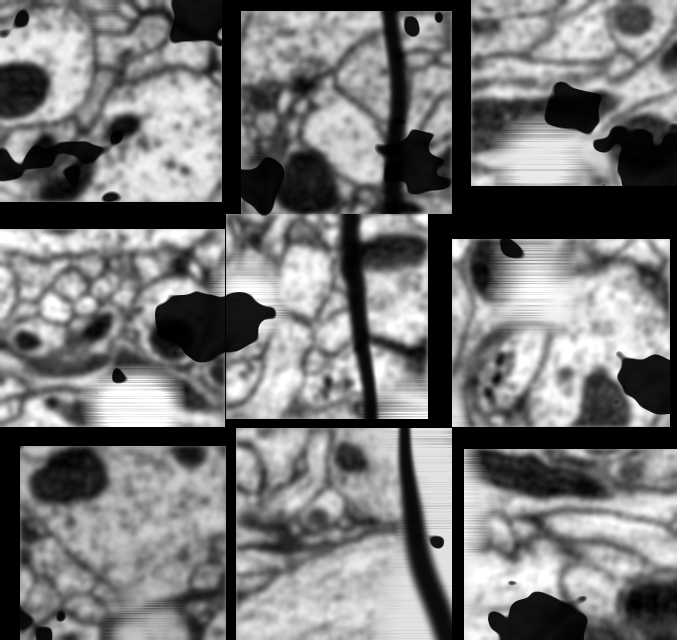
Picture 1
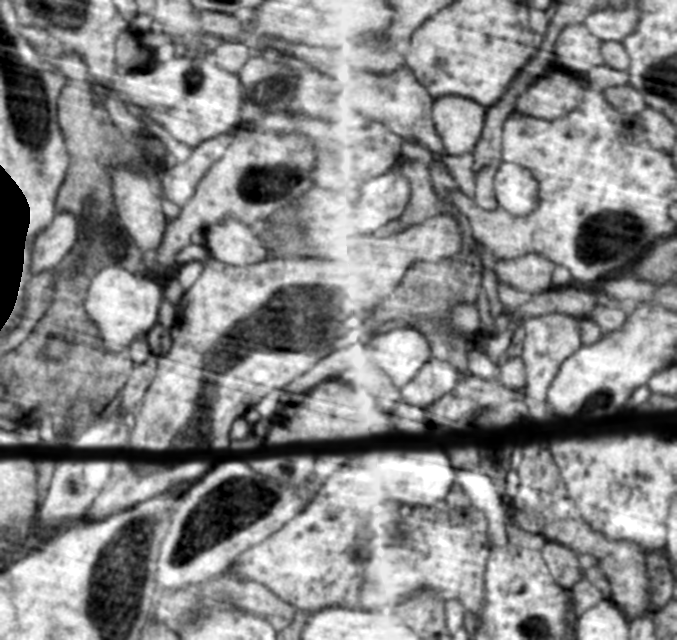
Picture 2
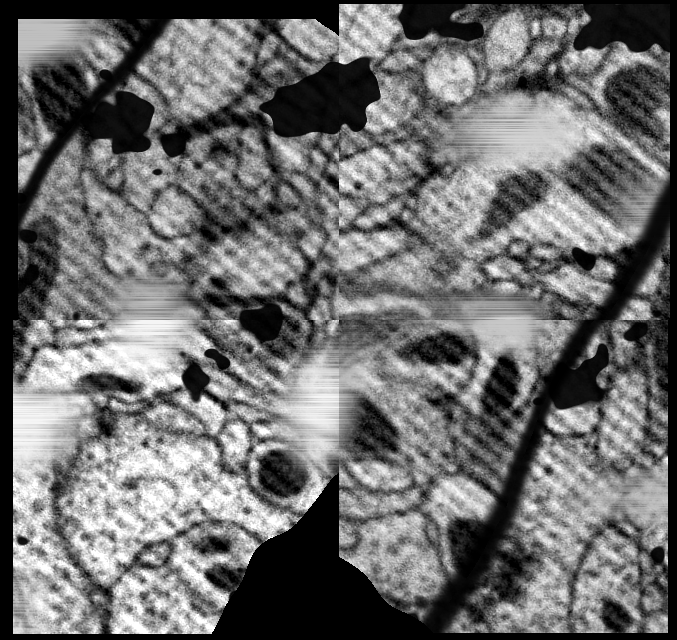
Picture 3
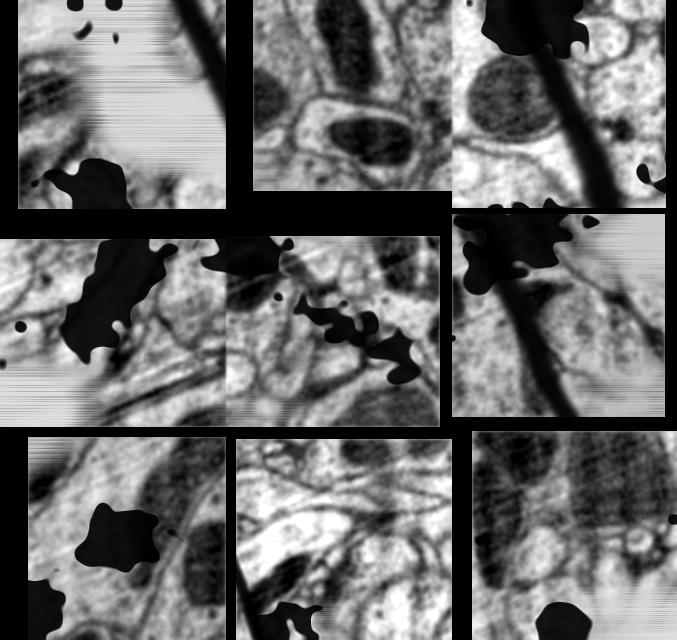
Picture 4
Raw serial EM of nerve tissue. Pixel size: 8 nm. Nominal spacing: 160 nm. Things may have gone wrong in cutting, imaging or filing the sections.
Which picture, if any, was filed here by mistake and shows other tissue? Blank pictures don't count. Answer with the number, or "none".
none

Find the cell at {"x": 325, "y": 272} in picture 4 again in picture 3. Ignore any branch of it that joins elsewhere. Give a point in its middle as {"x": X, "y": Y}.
{"x": 286, "y": 151}

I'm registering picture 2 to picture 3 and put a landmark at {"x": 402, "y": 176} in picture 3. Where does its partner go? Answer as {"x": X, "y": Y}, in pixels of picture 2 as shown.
{"x": 111, "y": 401}

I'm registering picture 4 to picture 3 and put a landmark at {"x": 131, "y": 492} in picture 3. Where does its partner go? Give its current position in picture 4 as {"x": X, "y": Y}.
{"x": 387, "y": 633}

